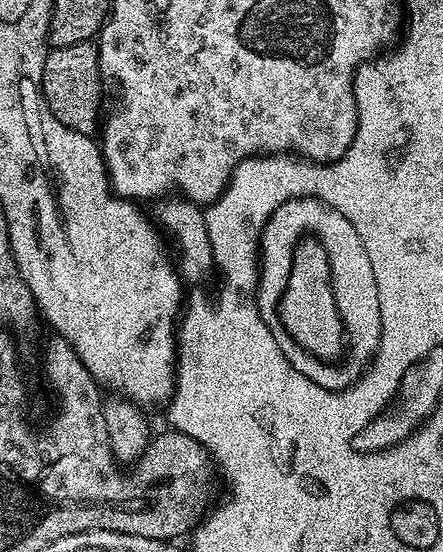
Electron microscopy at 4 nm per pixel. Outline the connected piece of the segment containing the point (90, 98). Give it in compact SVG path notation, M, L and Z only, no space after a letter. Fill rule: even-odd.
M92 40L48 50L45 67L42 68L42 95L54 117L63 126L92 136L101 123L103 88L105 83L99 67L98 46Z

